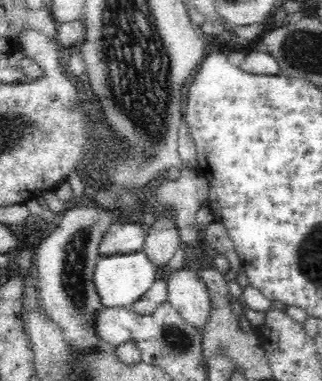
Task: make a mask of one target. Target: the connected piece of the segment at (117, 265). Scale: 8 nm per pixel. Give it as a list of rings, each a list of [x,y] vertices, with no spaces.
[[[146,252],[136,254],[120,254],[120,256],[102,256],[94,268],[94,288],[106,310],[132,310],[134,304],[154,286],[158,280],[158,272],[152,262],[146,260]]]

